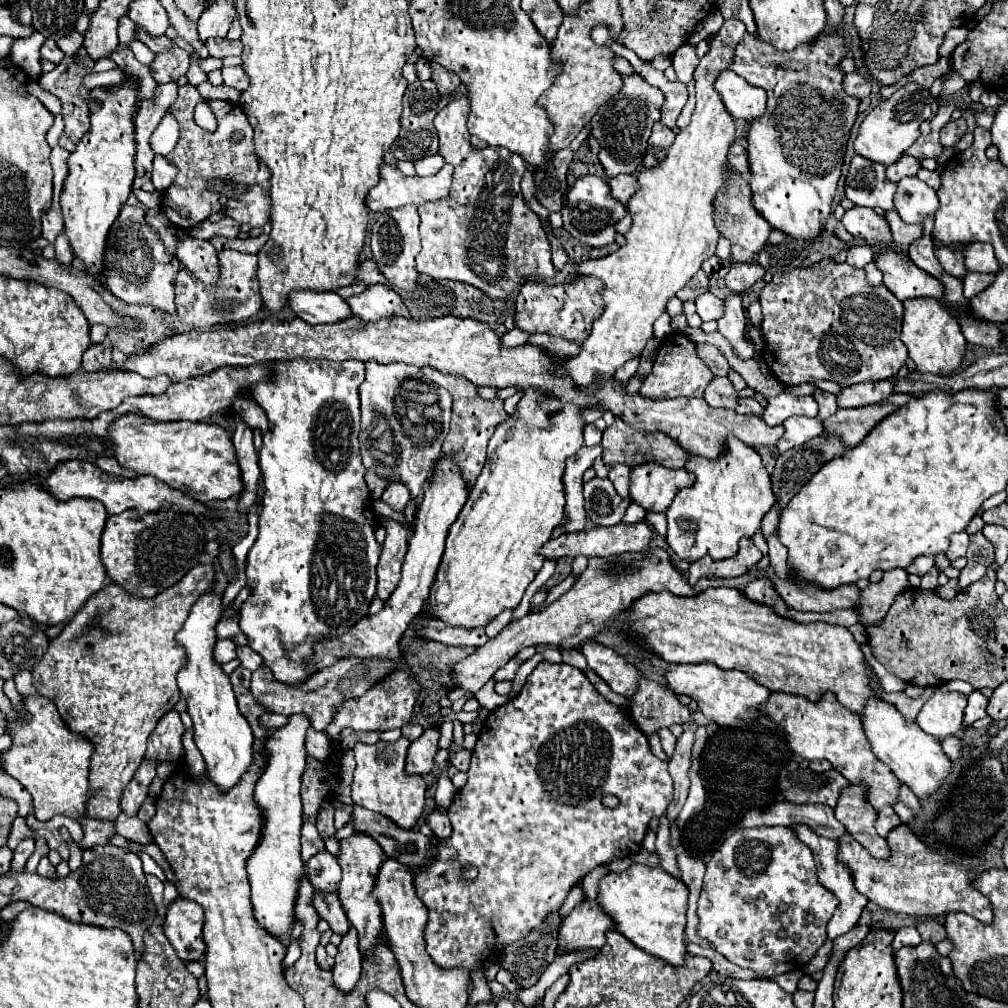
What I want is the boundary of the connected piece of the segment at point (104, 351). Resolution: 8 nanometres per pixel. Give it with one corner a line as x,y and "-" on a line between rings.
93,344
83,356
85,372
101,372
107,370
109,364
111,364
111,348
105,344

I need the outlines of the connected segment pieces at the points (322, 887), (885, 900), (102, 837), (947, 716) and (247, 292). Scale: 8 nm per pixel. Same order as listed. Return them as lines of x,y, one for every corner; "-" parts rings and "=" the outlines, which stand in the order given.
327,850
315,854
307,864
305,864
309,882
315,886
315,890
329,894
329,892
337,892
337,884
341,880
341,868
339,862
333,854
329,854
=
897,826
885,838
891,850
891,856
885,860
873,858
861,844
857,844
849,834
839,836
837,858
849,868
857,892
861,892
869,902
875,902
881,908
903,912
911,916
941,916
949,912
965,912
985,924
993,920
991,904
981,892
971,884
969,868
953,862
945,862
939,852
933,852
917,840
917,836
905,826
=
83,818
83,840
77,843
81,848
93,846
93,844
107,844
107,840
115,834
113,832
113,822
103,822
103,820
93,820
93,818
=
935,692
919,710
917,724
923,732
931,734
937,740
957,734
963,726
963,710
967,704
967,696
959,692
=
221,250
219,266
221,280
215,286
205,286
201,280
195,280
187,270
179,270
175,280
175,306
181,322
195,328
211,328
215,324
247,320
261,308
263,302
257,280
257,256
241,254
235,250

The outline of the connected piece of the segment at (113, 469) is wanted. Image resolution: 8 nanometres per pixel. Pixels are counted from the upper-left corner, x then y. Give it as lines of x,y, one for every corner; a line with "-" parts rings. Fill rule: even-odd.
97,458
95,460
95,464
103,470
103,472
107,472
107,474
115,474
115,476
121,476
121,478
133,478
133,476
137,476
135,472
129,472
127,468
121,468
119,464
117,464
117,460
113,460
113,458

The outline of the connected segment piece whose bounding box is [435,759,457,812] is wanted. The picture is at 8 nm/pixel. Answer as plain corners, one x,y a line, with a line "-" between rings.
450,759
446,762
446,767
441,773
441,778
437,782
437,792
435,792
435,802
437,802
437,812
447,812
453,796
455,796
455,786
451,784
451,780
447,778
447,770
452,766

